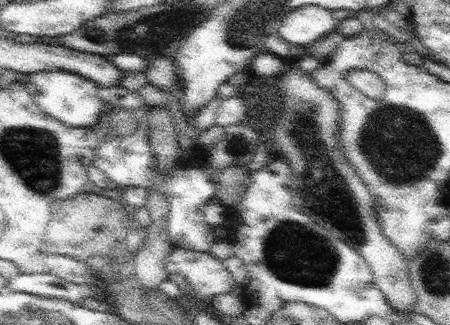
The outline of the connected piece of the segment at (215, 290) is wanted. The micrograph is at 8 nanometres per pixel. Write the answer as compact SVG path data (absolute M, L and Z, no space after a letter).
M174 248L164 263L168 274L186 276L207 302L215 296L232 293L236 287L234 275L212 252Z

